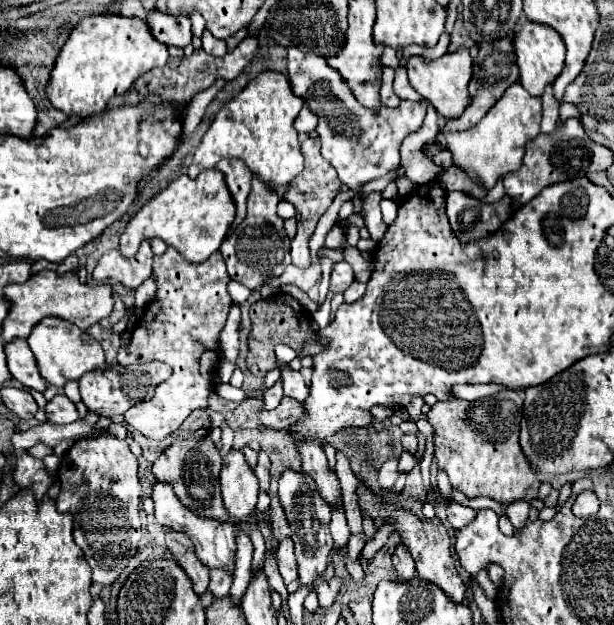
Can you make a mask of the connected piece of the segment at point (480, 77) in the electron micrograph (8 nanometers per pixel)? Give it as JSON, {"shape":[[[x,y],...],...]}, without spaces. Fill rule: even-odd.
{"shape":[[[508,34],[504,38],[494,40],[492,44],[484,44],[484,48],[480,48],[478,56],[474,58],[474,80],[470,80],[470,94],[472,94],[472,106],[466,108],[466,112],[456,118],[456,120],[448,120],[444,132],[452,132],[452,130],[468,130],[472,128],[476,122],[482,120],[482,116],[500,100],[500,96],[506,92],[508,86],[512,86],[514,82],[518,82],[518,64],[516,64],[516,52],[514,52],[514,34]]]}

